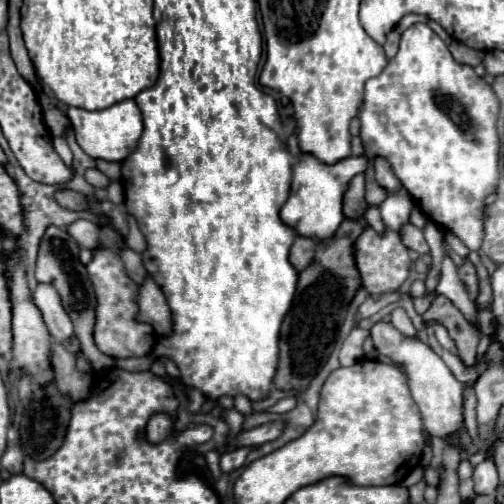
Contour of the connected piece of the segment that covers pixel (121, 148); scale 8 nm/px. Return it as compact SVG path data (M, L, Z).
M124 100L106 110L96 112L88 112L82 108L68 108L68 118L72 122L76 142L90 158L122 162L128 154L132 154L132 150L136 150L136 144L142 136L142 114L134 100Z

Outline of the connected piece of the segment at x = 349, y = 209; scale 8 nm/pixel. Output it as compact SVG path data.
M358 174L348 182L348 190L344 192L344 216L346 218L358 218L362 212L366 212L364 206L364 174Z

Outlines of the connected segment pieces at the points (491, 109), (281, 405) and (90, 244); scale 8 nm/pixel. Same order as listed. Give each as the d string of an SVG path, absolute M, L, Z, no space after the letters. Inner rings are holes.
M426 24L410 26L400 40L396 56L388 62L380 76L366 82L364 104L360 110L360 138L364 142L364 156L382 156L392 164L396 178L420 206L420 210L444 230L458 236L470 250L480 250L484 238L484 210L486 198L498 186L498 158L500 142L496 132L498 98L490 84L476 76L472 66L460 64L452 58L448 46ZM452 102L458 102L470 118L470 128L460 130L448 116Z
M291 394L284 399L278 401L273 407L271 407L268 411L278 414L286 413L292 410L297 405L296 396Z
M74 220L68 228L68 234L78 242L80 248L88 248L94 250L98 246L98 234L100 234L100 226L92 220Z

